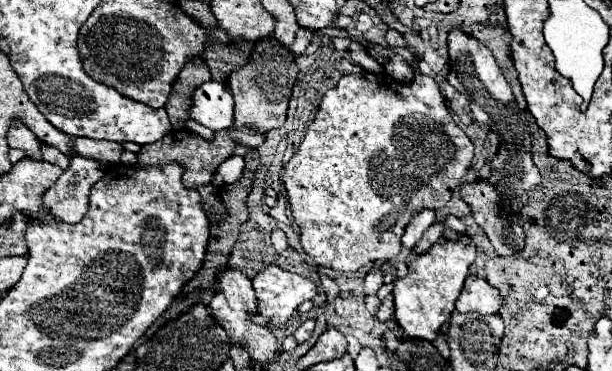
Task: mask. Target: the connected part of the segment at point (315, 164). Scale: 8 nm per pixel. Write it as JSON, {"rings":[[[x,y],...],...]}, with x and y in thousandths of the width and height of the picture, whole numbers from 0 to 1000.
{"rings":[[[596,189],[562,202],[546,240],[529,251],[516,321],[507,332],[461,477],[497,677],[516,714],[559,736],[578,736],[608,704],[644,698],[676,574],[683,563],[722,563],[739,515],[758,493],[771,423],[775,391],[742,332],[706,208],[676,191],[673,224],[657,224],[631,197]]]}

